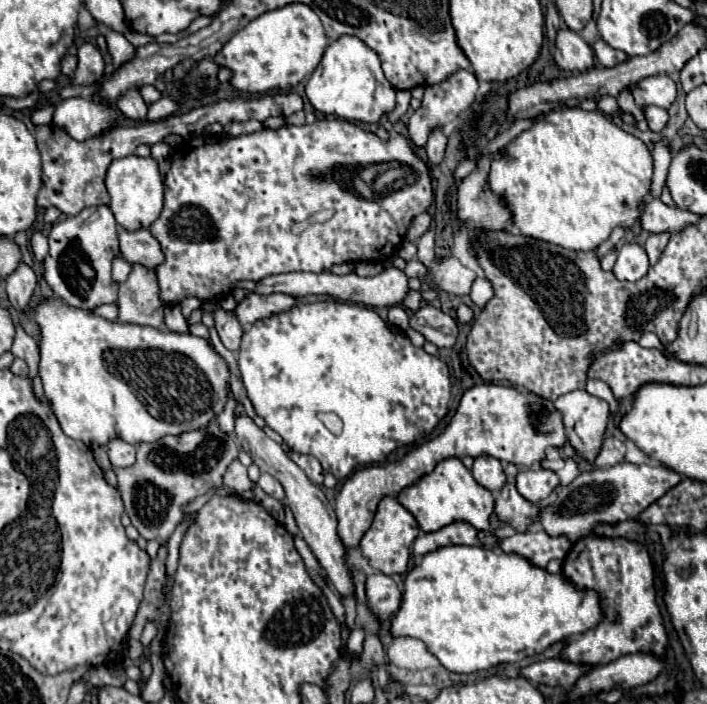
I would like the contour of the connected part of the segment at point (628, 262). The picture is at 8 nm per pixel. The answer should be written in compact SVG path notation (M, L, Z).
M625 244L617 254L613 274L617 280L633 282L645 276L647 268L649 268L649 260L647 260L645 250L639 244Z

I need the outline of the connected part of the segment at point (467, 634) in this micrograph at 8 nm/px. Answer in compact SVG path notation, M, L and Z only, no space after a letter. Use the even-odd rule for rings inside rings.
M447 546L423 556L419 566L407 574L403 602L391 622L391 632L423 640L447 670L471 674L537 656L551 644L593 630L601 620L601 594L597 590L577 588L563 574L551 574L519 554L485 546Z

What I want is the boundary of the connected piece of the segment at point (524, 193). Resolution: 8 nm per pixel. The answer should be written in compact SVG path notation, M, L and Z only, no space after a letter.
M567 108L541 114L533 128L519 134L505 150L503 158L491 164L491 188L515 208L515 226L523 236L543 240L569 250L595 250L615 228L631 230L641 216L641 204L651 194L653 156L643 140L625 132L599 110L587 112Z

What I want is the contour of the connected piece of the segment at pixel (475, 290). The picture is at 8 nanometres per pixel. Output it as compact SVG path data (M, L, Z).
M477 278L475 280L475 284L473 284L473 288L471 288L471 300L475 302L475 306L479 306L479 308L483 308L491 298L493 298L493 286L491 286L491 282L487 280L487 278Z

